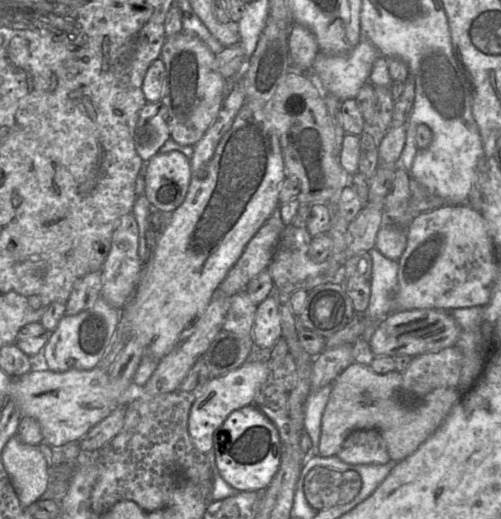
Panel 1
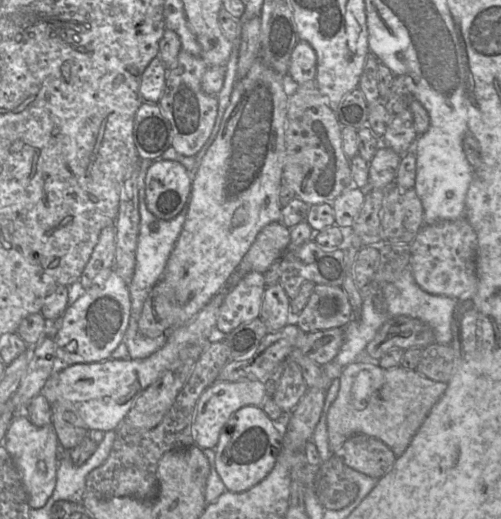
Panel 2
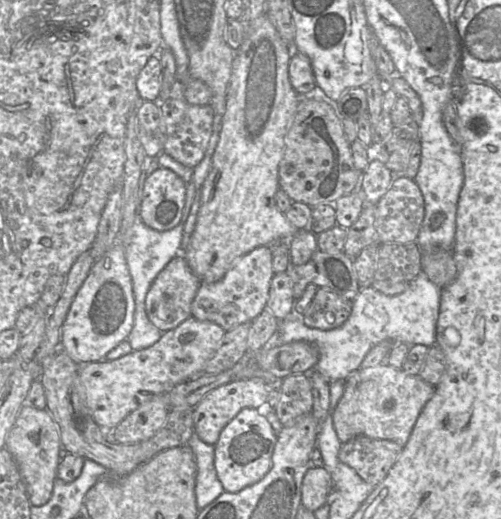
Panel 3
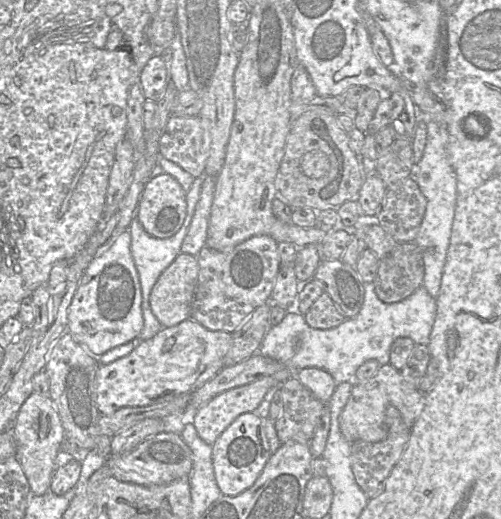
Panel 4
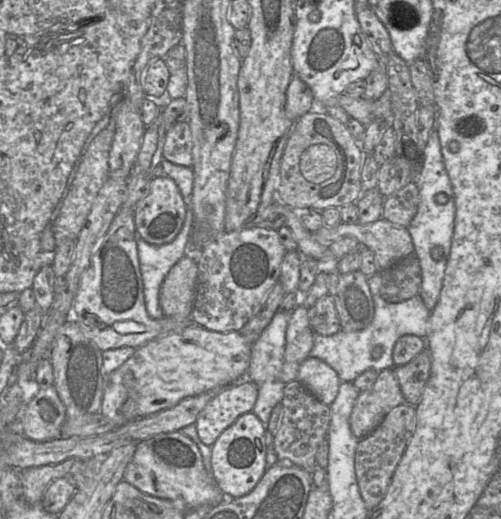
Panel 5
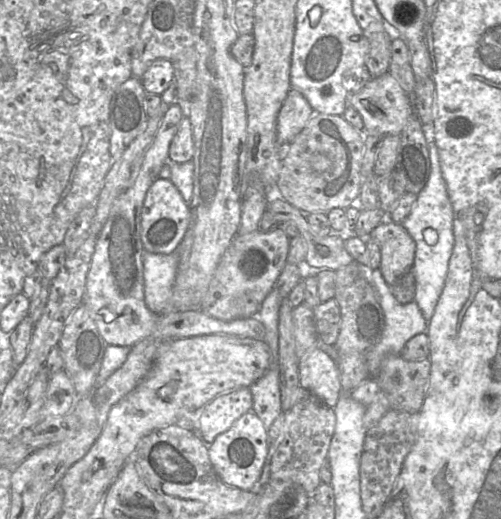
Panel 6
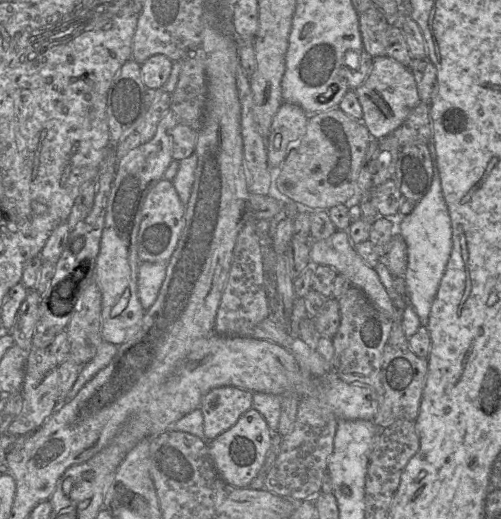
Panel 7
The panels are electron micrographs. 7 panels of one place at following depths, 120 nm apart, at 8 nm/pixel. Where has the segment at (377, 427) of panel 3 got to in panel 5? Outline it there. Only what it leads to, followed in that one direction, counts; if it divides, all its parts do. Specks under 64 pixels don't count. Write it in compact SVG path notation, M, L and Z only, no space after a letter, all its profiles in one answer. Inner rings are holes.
M393 368L382 370L370 389L359 392L349 418L352 434L358 439L368 436L387 413L404 403Z

